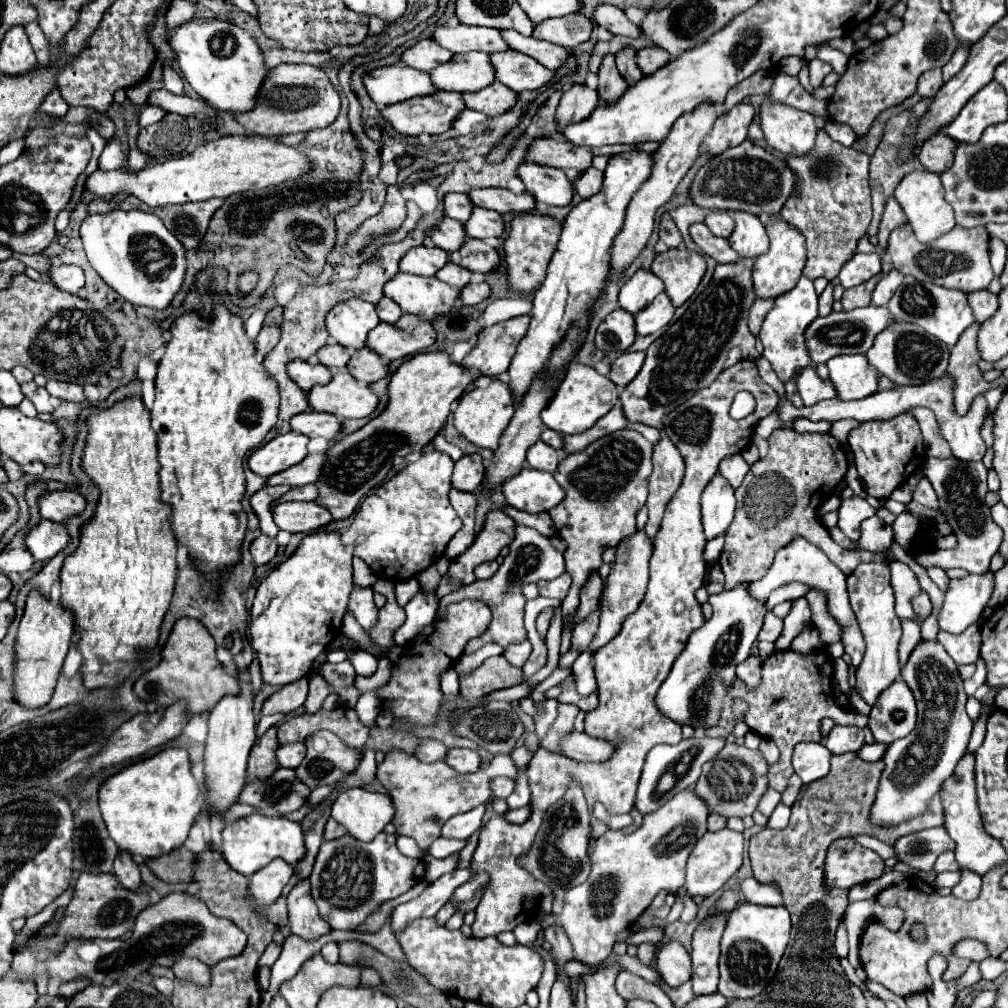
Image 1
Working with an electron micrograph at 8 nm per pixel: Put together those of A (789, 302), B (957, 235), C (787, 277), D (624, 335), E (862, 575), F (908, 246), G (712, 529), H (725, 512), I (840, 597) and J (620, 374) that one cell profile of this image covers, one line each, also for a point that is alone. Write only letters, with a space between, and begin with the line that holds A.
A
B F
C
D
E
G H
I
J

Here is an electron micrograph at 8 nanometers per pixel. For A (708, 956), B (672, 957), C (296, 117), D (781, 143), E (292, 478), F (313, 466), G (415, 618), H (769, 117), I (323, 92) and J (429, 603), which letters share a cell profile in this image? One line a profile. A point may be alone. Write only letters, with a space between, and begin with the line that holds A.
A
B
C I
D H
E F
G J

